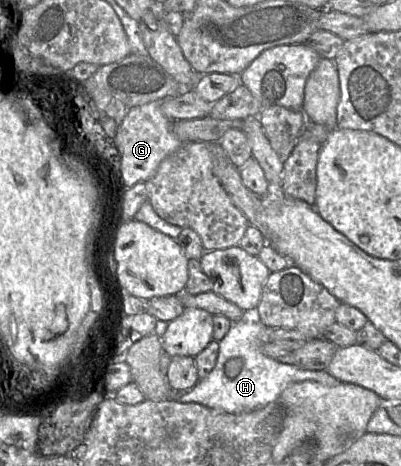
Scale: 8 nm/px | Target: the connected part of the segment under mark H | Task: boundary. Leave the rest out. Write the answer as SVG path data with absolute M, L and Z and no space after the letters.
M257 308L244 311L240 320L232 322L228 333L220 340L219 353L216 364L210 374L197 382L190 390L177 392L172 389L172 399L181 403L199 403L206 407L221 410L227 413L239 413L253 411L262 408L279 399L283 390L294 382L316 381L326 386L335 386L340 383L338 379L326 370L307 370L295 364L287 364L276 361L262 352L262 346L269 341L269 330L276 328L266 327L258 317Z

